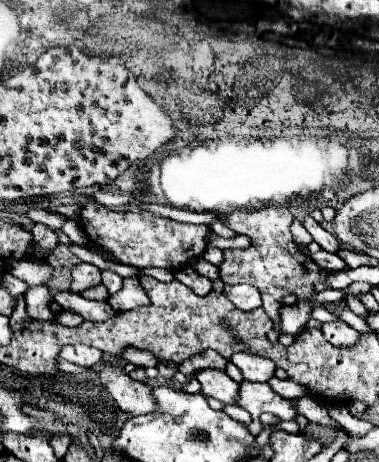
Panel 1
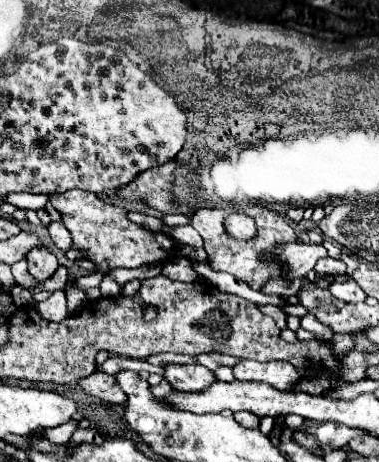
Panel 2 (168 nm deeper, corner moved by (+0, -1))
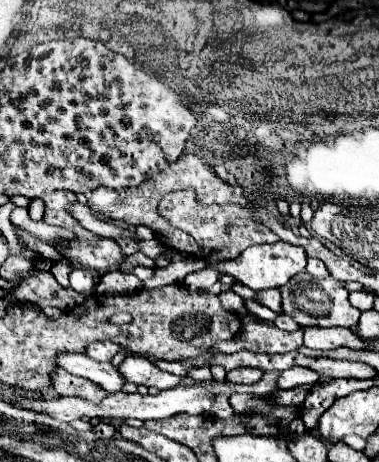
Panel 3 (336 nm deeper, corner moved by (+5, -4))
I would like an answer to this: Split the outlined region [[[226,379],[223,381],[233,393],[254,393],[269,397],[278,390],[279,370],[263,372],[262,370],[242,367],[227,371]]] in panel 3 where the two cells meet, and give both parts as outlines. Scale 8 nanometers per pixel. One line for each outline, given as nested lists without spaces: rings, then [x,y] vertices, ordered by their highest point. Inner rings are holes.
[[[242,367],[227,371],[226,380],[232,384],[253,385],[262,380],[263,371],[255,368]]]
[[[271,370],[268,372],[263,372],[262,380],[256,384],[232,384],[228,380],[224,380],[223,383],[229,387],[233,393],[254,393],[258,395],[264,395],[269,397],[274,391],[278,390],[278,378],[280,377],[279,370]]]

